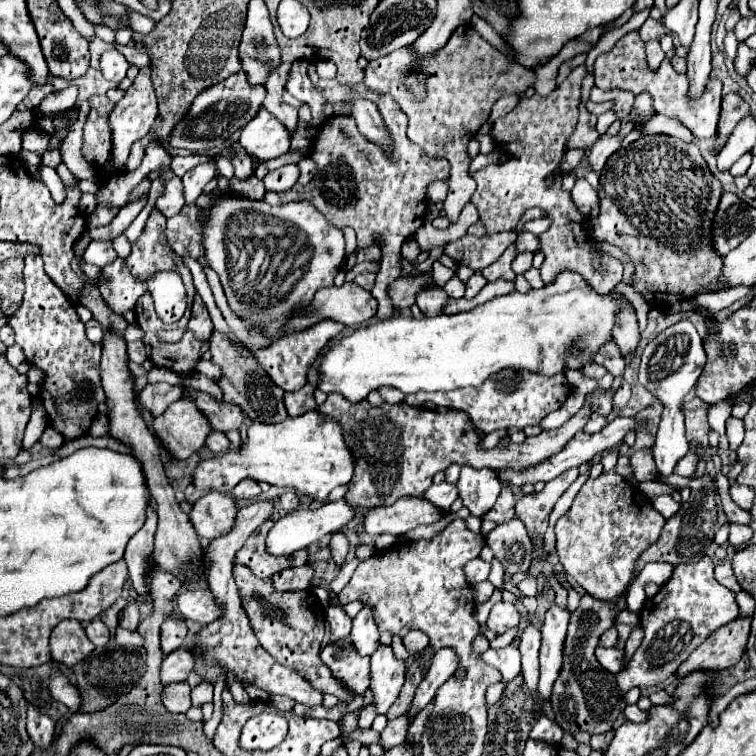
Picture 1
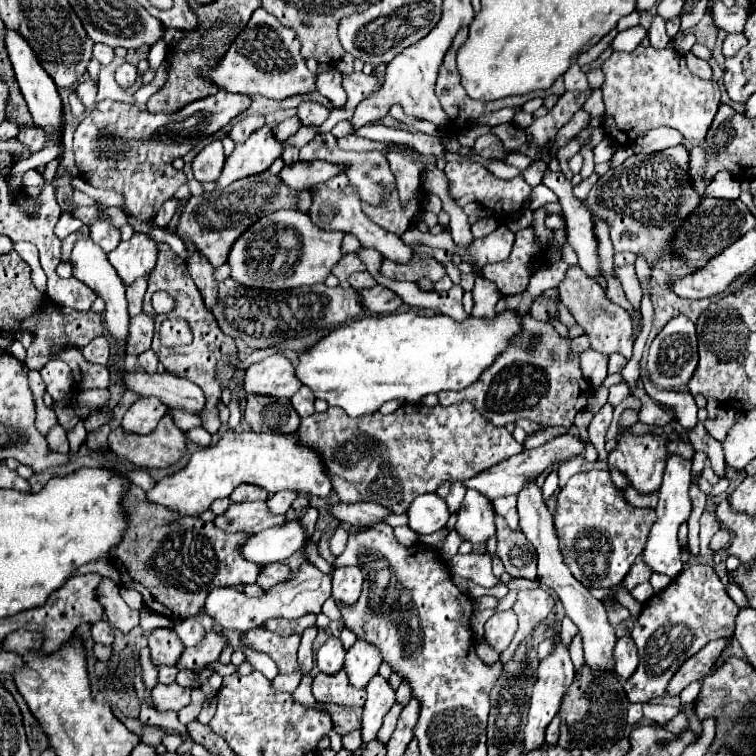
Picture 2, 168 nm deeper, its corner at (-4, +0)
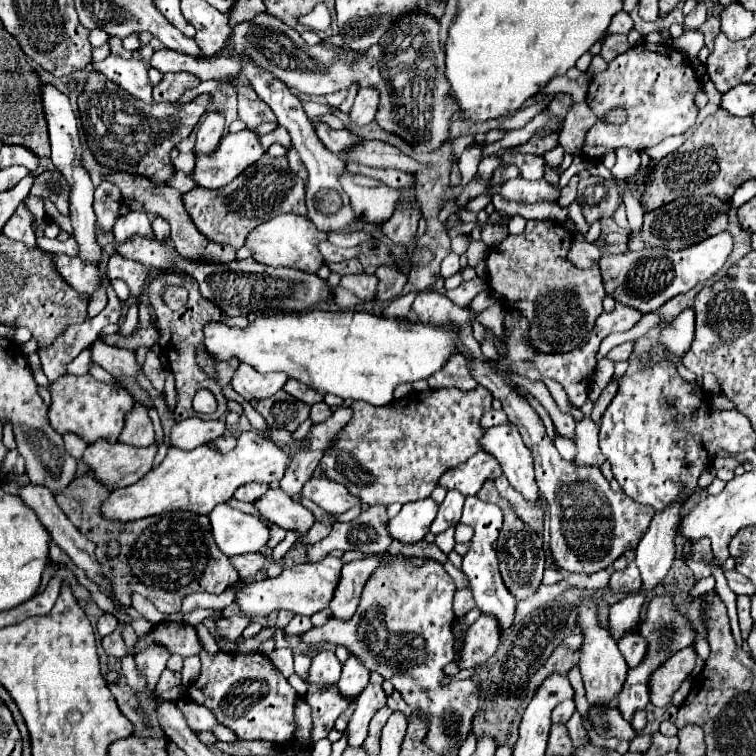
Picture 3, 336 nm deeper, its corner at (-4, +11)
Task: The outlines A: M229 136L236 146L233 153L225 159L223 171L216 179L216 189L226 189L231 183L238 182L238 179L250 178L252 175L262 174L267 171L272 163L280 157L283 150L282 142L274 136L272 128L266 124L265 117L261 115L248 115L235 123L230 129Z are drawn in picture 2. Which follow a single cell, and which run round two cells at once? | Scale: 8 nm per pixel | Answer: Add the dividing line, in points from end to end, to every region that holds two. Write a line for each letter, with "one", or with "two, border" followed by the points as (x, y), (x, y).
A: two, border (265, 125), (256, 129), (242, 142), (236, 144)

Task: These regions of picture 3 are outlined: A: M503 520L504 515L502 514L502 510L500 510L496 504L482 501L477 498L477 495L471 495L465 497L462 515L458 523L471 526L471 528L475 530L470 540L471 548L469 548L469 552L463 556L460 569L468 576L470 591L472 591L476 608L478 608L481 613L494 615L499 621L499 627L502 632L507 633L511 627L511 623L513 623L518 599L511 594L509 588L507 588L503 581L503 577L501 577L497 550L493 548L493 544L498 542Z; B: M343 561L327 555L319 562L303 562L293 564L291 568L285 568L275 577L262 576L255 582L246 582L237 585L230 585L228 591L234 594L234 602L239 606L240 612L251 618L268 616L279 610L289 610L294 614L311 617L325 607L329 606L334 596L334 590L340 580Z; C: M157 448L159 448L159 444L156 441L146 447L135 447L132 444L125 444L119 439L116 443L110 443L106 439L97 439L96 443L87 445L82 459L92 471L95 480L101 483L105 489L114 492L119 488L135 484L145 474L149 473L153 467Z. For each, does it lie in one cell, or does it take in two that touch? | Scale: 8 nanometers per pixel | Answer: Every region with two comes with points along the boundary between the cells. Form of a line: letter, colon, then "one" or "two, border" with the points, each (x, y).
A: one
B: one
C: one

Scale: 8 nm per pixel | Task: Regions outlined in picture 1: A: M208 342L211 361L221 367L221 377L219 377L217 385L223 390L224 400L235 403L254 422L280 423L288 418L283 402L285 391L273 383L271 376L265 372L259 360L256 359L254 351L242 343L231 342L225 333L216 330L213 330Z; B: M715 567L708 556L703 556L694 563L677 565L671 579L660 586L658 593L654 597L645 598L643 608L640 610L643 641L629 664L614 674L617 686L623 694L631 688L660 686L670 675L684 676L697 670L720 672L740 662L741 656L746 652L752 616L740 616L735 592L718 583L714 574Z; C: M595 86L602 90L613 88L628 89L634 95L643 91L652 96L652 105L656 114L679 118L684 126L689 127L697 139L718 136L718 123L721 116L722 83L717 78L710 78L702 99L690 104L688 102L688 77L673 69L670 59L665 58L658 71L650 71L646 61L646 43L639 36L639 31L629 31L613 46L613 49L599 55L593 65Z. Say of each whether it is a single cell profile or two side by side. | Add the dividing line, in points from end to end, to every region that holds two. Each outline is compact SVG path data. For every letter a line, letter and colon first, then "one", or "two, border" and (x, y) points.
A: one
B: two, border (739, 616), (714, 630), (678, 667), (676, 673)
C: one

